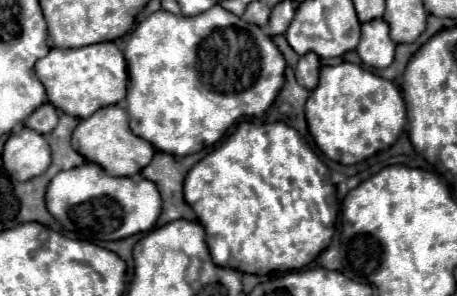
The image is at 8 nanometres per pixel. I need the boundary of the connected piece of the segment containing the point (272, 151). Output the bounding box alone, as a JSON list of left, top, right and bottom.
[184,122,339,276]

